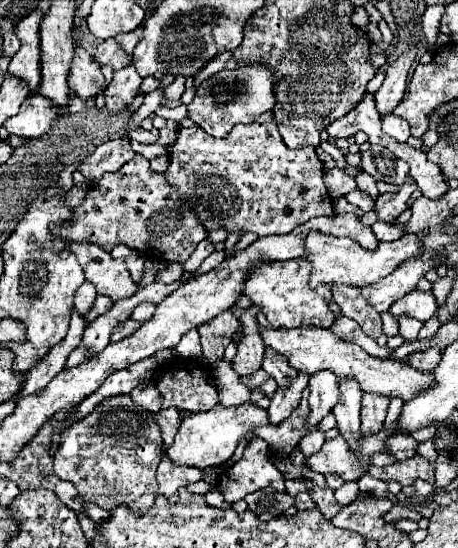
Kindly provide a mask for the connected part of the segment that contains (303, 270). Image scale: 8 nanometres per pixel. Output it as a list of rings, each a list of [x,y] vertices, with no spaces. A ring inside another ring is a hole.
[[[304,259],[294,261],[280,261],[280,263],[266,263],[256,267],[244,283],[244,295],[252,301],[252,305],[260,307],[272,327],[300,327],[300,325],[314,325],[314,327],[330,327],[336,315],[330,311],[332,301],[332,287],[318,285],[316,289],[308,287],[310,263]]]

